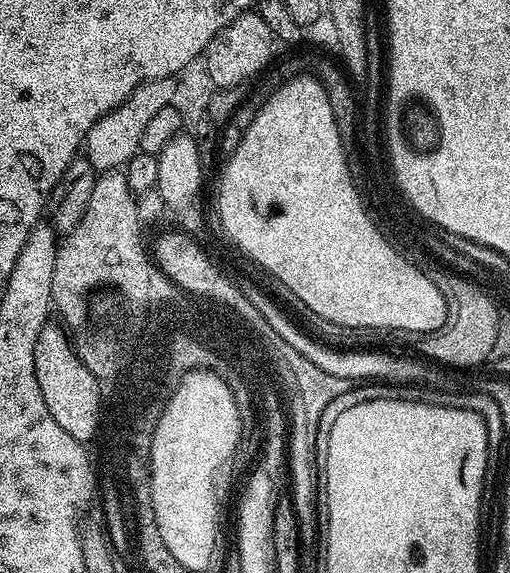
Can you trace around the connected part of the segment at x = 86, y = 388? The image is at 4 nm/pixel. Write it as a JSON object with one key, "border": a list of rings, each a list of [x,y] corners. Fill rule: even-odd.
{"border":[[[44,326],[37,337],[33,353],[33,369],[37,373],[37,385],[41,385],[41,397],[53,413],[53,421],[80,441],[94,440],[100,425],[101,383],[86,365],[79,360],[70,338],[62,326]]]}

